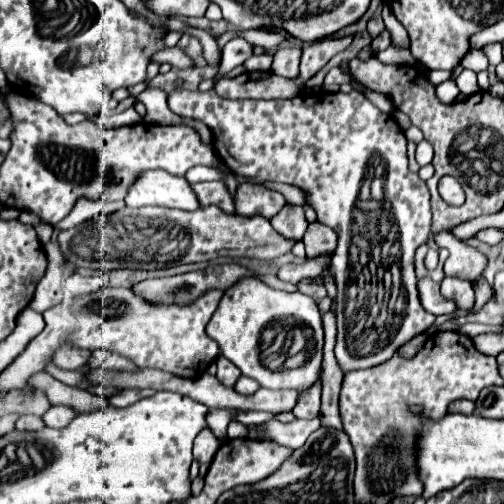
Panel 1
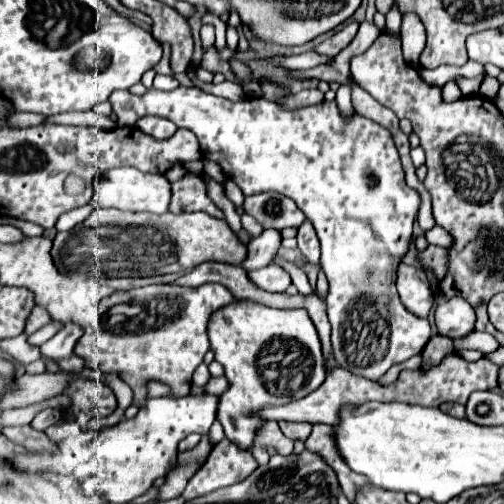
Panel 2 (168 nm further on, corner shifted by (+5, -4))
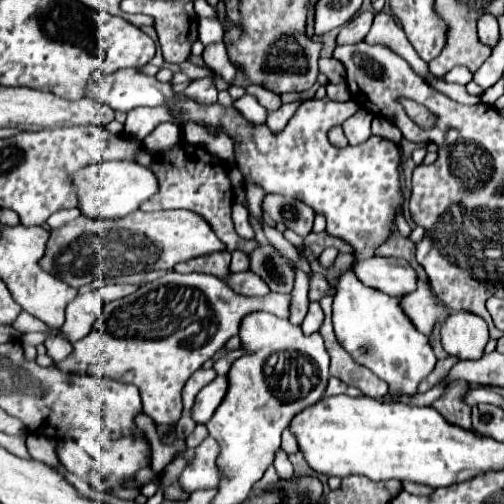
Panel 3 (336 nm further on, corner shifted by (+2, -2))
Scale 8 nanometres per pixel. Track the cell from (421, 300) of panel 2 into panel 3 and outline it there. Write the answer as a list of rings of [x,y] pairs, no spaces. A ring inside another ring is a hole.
[[[374,256],[354,264],[354,272],[366,286],[374,286],[394,298],[404,298],[418,286],[416,270],[402,258]]]

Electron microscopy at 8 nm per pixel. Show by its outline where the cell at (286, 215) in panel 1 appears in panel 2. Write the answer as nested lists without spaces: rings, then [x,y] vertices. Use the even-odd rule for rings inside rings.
[[[265,230],[261,236],[253,238],[247,244],[247,256],[241,266],[245,270],[257,270],[267,266],[273,254],[279,250],[279,246],[281,246],[281,234],[277,230]]]

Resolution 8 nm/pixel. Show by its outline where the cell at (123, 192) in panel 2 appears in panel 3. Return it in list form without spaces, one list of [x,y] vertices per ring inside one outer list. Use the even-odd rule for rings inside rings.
[[[126,160],[90,164],[78,170],[78,174],[74,174],[74,184],[78,186],[78,208],[82,206],[80,212],[90,218],[122,218],[130,212],[140,210],[146,200],[158,194],[156,174],[138,162]]]

